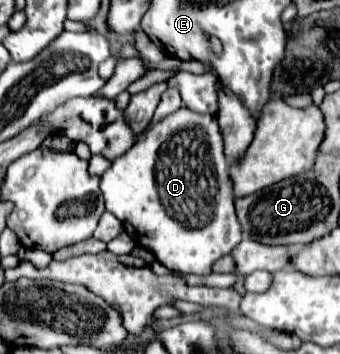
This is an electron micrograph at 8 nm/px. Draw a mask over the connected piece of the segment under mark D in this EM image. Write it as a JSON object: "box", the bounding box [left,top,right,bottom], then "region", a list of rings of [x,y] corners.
{"box":[100,108,242,276],"region":[[[180,108],[168,114],[152,130],[148,130],[124,156],[112,162],[100,180],[100,190],[106,202],[106,210],[122,222],[130,238],[154,252],[156,260],[170,270],[210,276],[212,264],[218,258],[230,254],[232,248],[236,248],[236,244],[242,240],[240,222],[234,208],[232,178],[228,174],[222,134],[214,116],[198,114],[188,108]]]}

